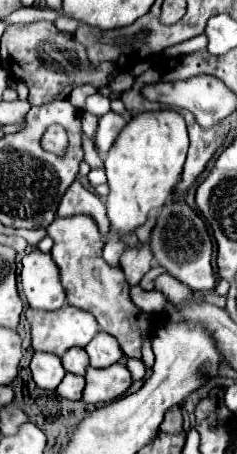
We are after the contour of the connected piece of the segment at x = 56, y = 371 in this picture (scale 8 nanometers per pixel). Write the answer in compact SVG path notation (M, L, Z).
M36 352L30 362L30 370L32 370L34 382L44 390L56 390L56 386L62 382L66 374L60 358L48 352Z

